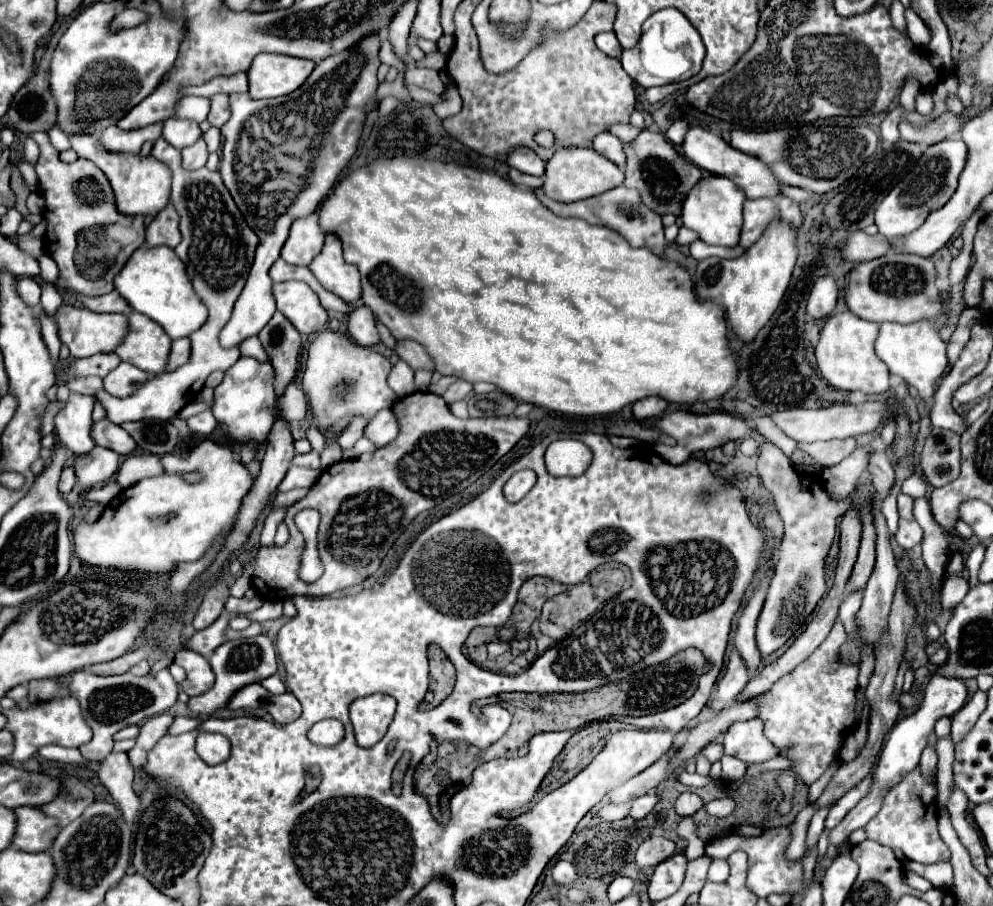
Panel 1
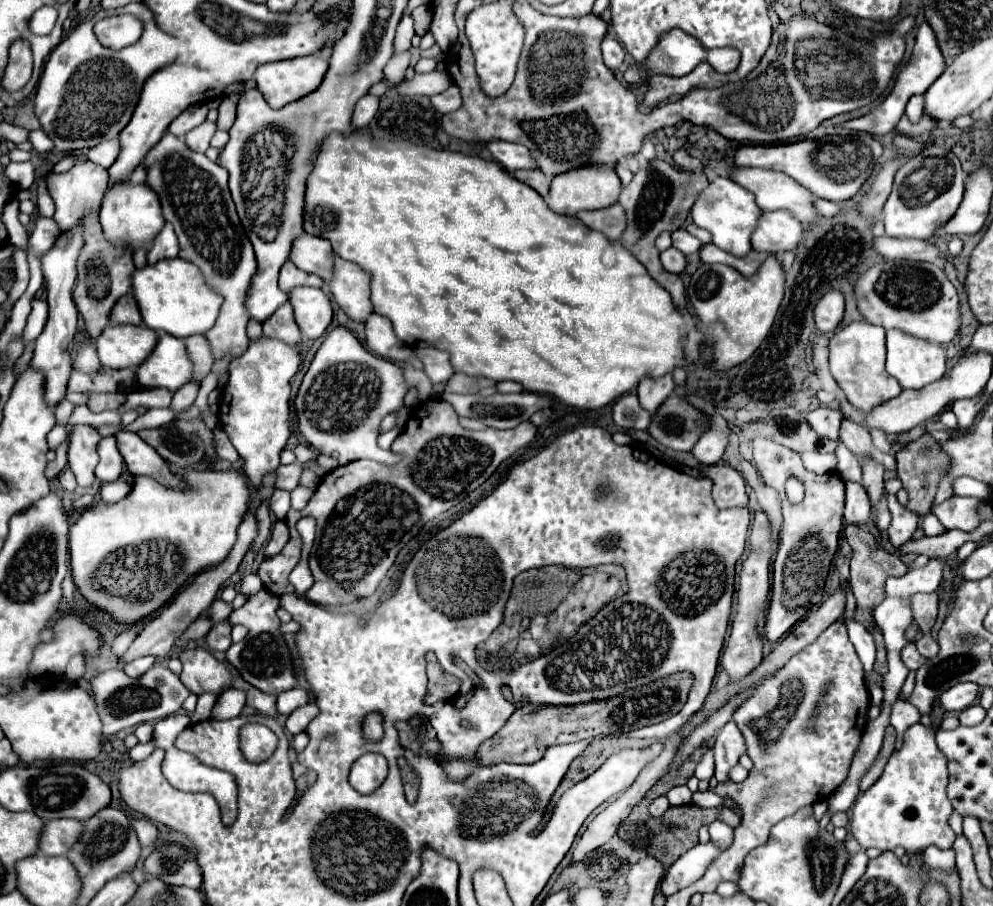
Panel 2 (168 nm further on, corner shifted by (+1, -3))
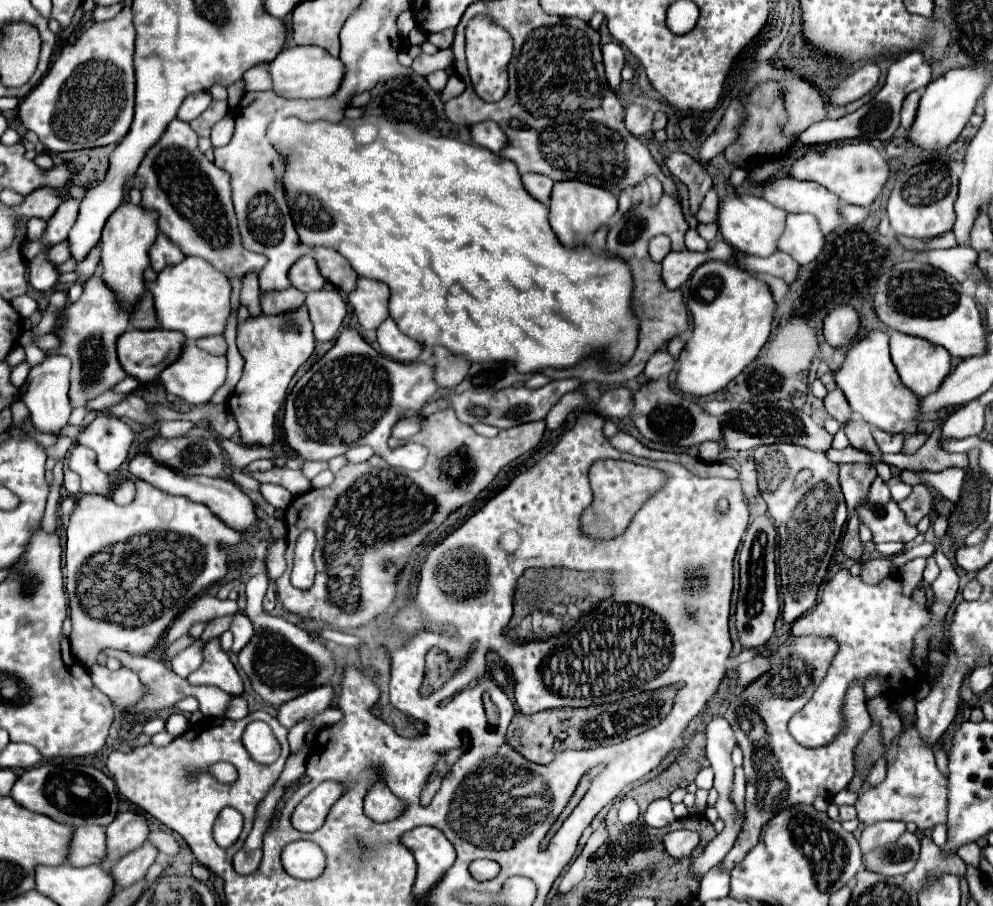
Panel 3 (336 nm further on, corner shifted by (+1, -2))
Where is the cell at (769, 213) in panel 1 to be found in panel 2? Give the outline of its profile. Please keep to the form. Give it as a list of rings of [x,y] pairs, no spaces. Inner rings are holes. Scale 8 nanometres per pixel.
[[[783,209],[765,211],[751,237],[755,251],[785,253],[795,251],[803,243],[803,225]]]

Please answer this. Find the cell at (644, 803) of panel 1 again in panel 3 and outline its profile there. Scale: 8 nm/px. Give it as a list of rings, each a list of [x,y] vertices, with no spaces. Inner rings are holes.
[[[659,798],[655,802],[649,804],[647,812],[645,812],[645,824],[649,826],[669,826],[671,822],[675,820],[675,814],[673,814],[673,806],[667,798]]]

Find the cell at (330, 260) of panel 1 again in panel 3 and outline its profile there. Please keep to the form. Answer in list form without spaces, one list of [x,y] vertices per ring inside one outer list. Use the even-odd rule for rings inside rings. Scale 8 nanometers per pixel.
[[[357,276],[357,288],[347,294],[347,300],[353,306],[357,320],[365,330],[375,330],[389,316],[387,296],[387,284],[365,276]]]

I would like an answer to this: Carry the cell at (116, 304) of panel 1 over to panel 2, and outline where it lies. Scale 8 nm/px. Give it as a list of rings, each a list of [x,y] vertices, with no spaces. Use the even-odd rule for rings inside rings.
[[[127,293],[117,301],[117,305],[111,311],[111,323],[115,325],[141,325],[143,317],[139,311],[139,305],[133,297],[133,293]]]

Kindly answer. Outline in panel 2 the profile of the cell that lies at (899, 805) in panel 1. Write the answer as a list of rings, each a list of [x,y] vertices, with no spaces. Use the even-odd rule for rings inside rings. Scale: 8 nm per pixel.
[[[915,723],[905,731],[903,745],[889,757],[879,781],[865,793],[861,793],[855,805],[851,807],[851,833],[865,849],[877,847],[881,851],[889,851],[901,845],[907,849],[909,855],[921,853],[929,845],[949,849],[957,837],[949,827],[951,813],[953,809],[947,799],[947,757],[943,757],[935,743],[935,731],[921,723]]]

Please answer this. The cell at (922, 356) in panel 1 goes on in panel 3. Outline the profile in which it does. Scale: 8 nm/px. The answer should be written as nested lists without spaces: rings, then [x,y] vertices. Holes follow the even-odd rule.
[[[891,332],[891,360],[899,372],[901,382],[915,392],[917,396],[927,396],[939,388],[941,380],[949,374],[951,370],[951,356],[945,348],[931,344],[929,340],[907,336],[901,332]]]

